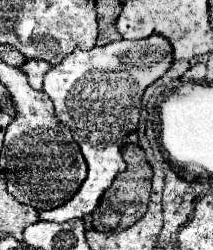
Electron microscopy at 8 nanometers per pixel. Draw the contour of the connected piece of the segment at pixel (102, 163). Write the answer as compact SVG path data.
M122 39L90 51L74 49L44 75L44 93L52 99L56 117L72 129L88 163L88 177L68 203L42 211L40 219L56 223L84 219L94 213L114 177L126 169L122 147L126 145L126 137L134 133L134 41Z

